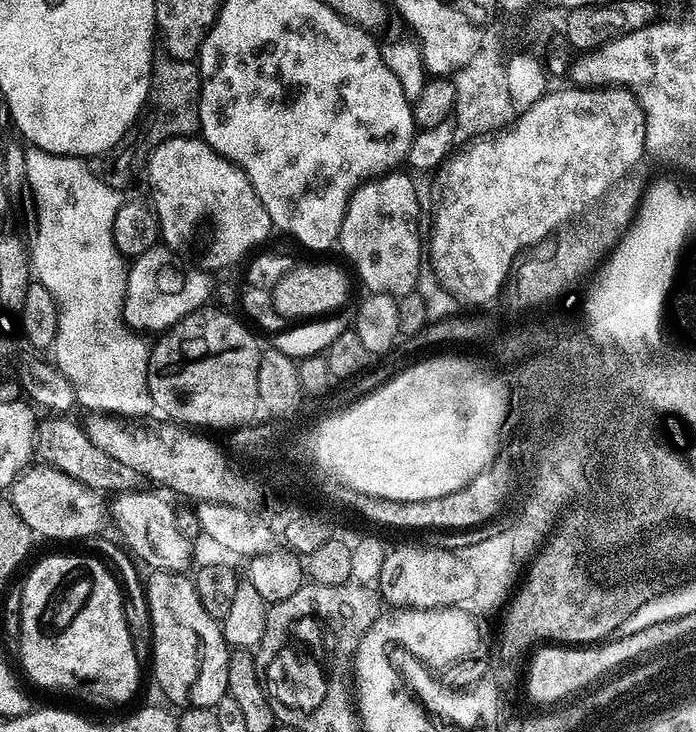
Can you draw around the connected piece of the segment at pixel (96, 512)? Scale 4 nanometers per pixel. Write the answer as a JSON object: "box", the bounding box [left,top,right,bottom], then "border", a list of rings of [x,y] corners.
{"box":[10,462,106,540],"border":[[[43,462],[25,468],[10,489],[10,503],[22,522],[26,522],[37,537],[45,536],[48,540],[80,540],[83,536],[92,538],[103,533],[100,531],[104,528],[104,514],[106,518],[104,500],[105,497],[95,488]]]}

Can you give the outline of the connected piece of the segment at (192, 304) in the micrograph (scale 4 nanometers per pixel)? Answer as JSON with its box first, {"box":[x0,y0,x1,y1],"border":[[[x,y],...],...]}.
{"box":[124,243,214,332],"border":[[[158,243],[145,254],[133,259],[128,272],[124,297],[124,321],[135,331],[161,332],[198,308],[205,307],[214,290],[213,273],[186,264],[177,251],[164,243]]]}

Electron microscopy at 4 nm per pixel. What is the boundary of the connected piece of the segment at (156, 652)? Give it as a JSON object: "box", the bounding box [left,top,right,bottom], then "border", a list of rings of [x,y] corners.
{"box":[146,571,230,709],"border":[[[153,571],[152,577],[146,580],[146,595],[148,605],[150,606],[150,622],[152,623],[152,659],[150,661],[150,669],[156,675],[156,684],[164,691],[164,696],[172,704],[177,704],[177,709],[186,708],[211,708],[215,709],[216,703],[223,698],[228,690],[228,654],[230,645],[224,641],[224,630],[221,621],[211,617],[202,606],[202,602],[198,599],[198,590],[191,575],[183,572],[165,572]]]}

